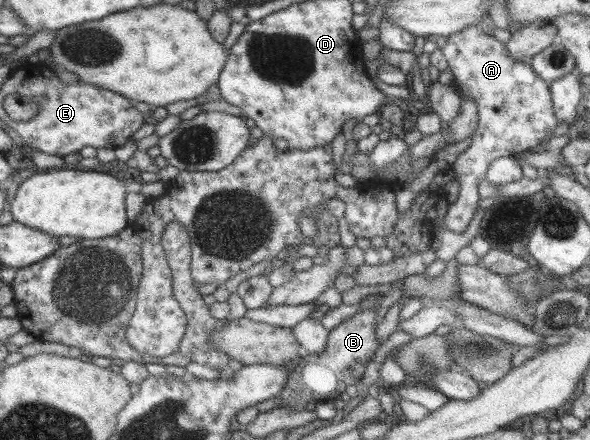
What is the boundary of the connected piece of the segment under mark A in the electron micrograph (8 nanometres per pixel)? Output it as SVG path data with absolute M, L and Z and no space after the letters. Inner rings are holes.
M480 22L466 25L461 31L448 35L441 52L447 60L448 70L452 72L453 81L457 82L457 93L460 100L472 99L478 115L477 127L470 136L468 148L462 151L450 166L454 178L459 182L456 201L447 206L447 211L442 218L442 228L436 226L432 221L433 233L437 233L439 230L461 233L466 230L467 224L472 220L471 216L477 209L478 200L480 200L478 186L485 178L488 165L497 158L512 157L514 154L540 145L543 140L552 136L552 130L558 124L558 120L553 111L548 83L534 74L529 63L514 60L510 55L507 55L506 45L493 35L486 34Z

